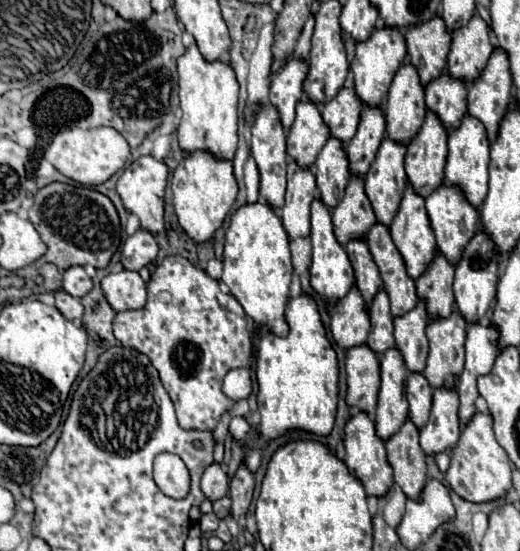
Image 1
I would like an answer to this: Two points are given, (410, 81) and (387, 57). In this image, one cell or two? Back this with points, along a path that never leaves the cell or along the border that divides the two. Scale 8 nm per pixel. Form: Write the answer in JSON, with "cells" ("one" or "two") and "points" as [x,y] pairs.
{"cells":"two","points":[[384,106],[390,84],[396,72],[408,60]]}

